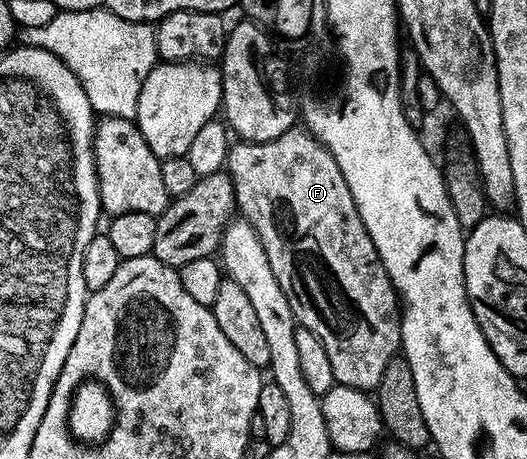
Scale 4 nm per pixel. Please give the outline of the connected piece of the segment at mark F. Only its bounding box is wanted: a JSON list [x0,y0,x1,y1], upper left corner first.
[226,126,402,390]

